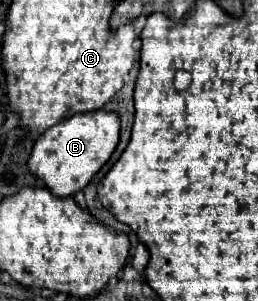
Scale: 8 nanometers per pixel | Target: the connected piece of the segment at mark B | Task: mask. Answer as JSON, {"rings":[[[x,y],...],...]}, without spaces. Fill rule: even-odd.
{"rings":[[[86,111],[76,113],[68,119],[62,119],[54,127],[46,129],[34,143],[32,155],[28,159],[28,169],[44,179],[46,187],[54,195],[70,197],[76,191],[82,191],[90,179],[102,169],[118,145],[120,121],[114,111]]]}

